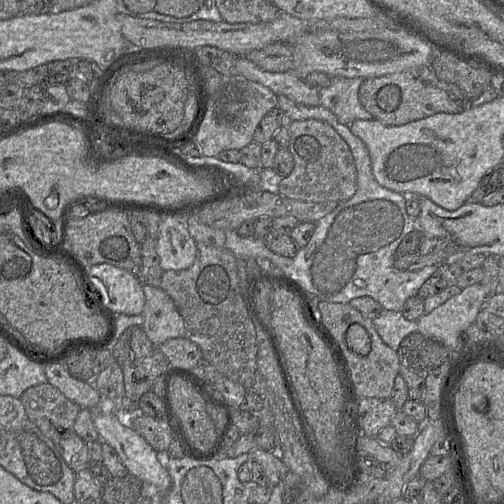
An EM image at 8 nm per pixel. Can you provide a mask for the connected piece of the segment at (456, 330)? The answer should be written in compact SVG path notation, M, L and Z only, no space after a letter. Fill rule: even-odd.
M481 283L468 286L431 313L418 319L418 332L434 339L452 353L462 348L462 335L475 323L488 295Z

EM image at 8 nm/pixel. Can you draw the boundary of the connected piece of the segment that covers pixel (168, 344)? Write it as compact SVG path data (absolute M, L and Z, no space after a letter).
M186 337L169 339L159 348L173 369L192 370L203 359L198 345Z

